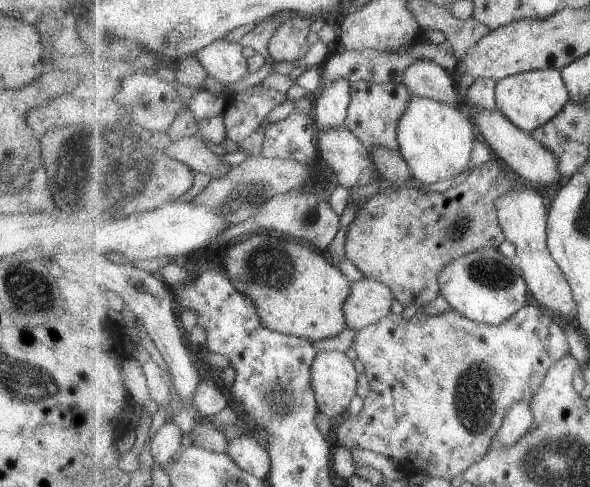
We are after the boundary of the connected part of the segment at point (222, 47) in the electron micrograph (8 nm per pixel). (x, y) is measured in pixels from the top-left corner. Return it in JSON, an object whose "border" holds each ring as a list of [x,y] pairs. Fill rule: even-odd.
{"border":[[[215,40],[196,56],[210,75],[225,86],[249,75],[249,61],[243,57],[243,45],[239,41]]]}

